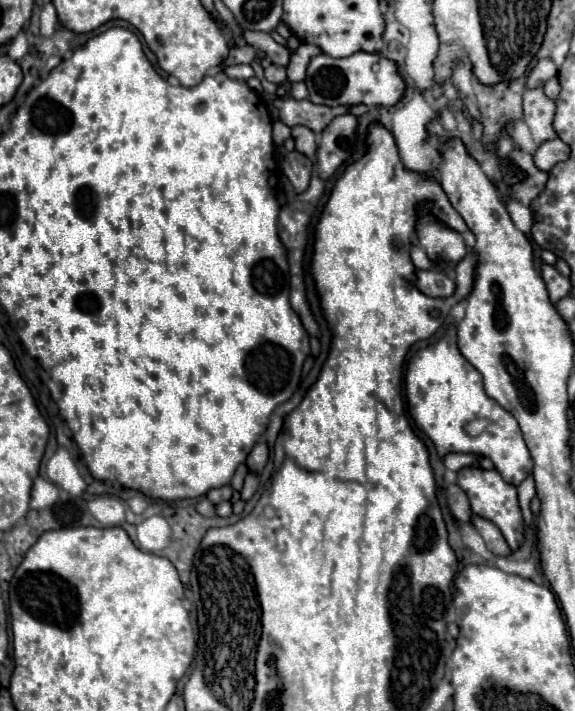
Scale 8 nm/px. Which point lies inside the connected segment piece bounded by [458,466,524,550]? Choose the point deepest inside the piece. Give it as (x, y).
(491, 497)

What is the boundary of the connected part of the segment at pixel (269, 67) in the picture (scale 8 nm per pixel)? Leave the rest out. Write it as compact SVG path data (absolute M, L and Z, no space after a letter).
M266 64L266 68L264 68L264 76L266 76L268 82L284 84L284 82L286 82L286 68L276 66L276 64Z

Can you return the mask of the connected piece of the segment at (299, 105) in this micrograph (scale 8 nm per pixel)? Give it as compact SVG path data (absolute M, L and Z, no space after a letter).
M284 98L280 102L280 120L286 126L302 124L316 134L320 134L336 116L346 114L346 112L348 112L346 106L328 108L328 106L322 106L322 104L312 104L308 98L306 100Z

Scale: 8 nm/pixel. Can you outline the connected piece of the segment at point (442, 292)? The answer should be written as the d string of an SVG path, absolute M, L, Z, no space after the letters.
M416 270L416 276L418 276L418 290L424 292L426 296L436 296L436 298L446 298L446 296L452 296L454 294L454 280L446 274L446 272L440 272L440 270Z

